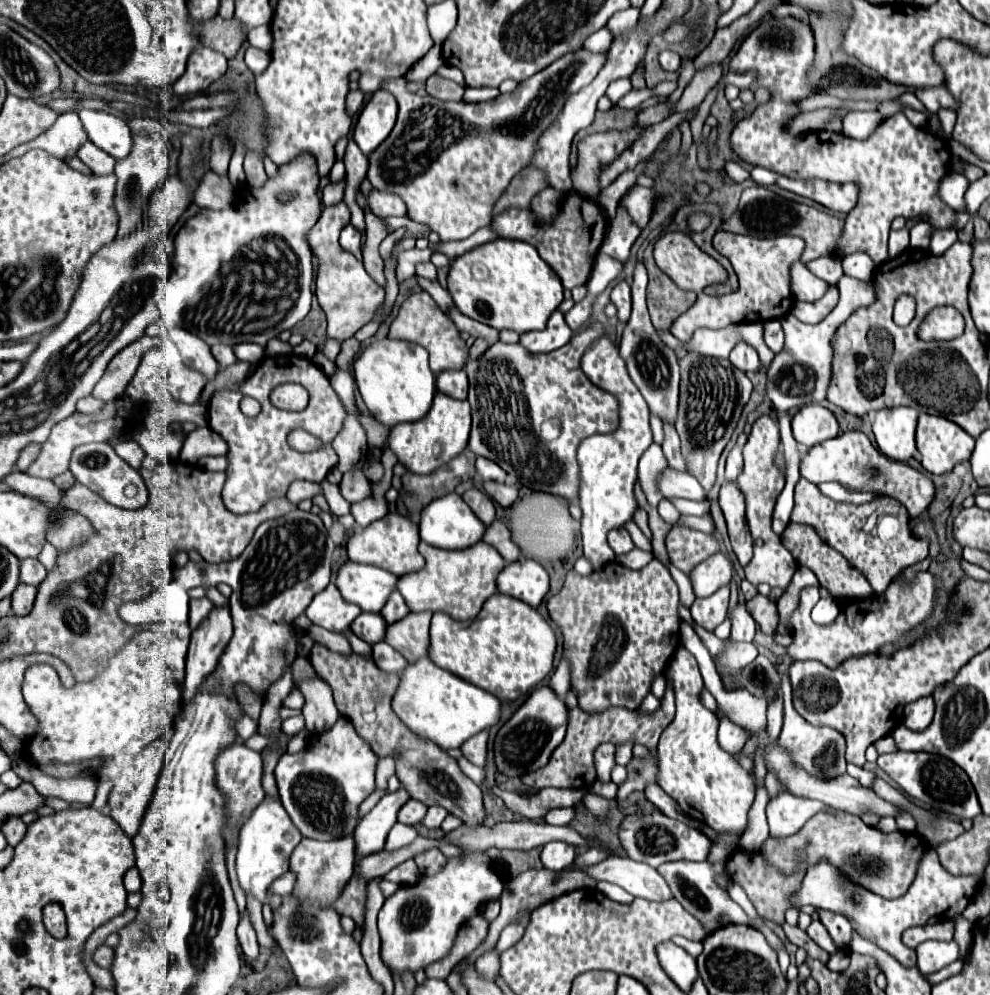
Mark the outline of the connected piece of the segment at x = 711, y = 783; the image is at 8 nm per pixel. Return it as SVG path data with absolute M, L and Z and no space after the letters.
M680 647L670 659L664 675L674 687L676 717L664 729L658 743L658 783L688 817L700 819L702 815L702 821L714 831L742 835L746 829L746 815L754 801L754 785L748 771L716 741L718 721L716 715L700 703L702 675L694 655Z

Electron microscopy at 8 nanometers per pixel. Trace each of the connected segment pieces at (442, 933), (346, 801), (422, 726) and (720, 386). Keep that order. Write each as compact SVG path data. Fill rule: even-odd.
M464 851L464 853L466 853L464 859L448 859L448 865L434 877L422 877L416 885L400 887L382 905L378 913L378 931L382 939L382 961L392 973L404 973L404 971L414 973L416 969L424 969L428 963L442 959L450 951L454 937L458 929L462 927L462 923L478 915L478 909L482 903L494 901L502 895L504 881L494 871L492 859L486 857L482 851Z
M344 717L330 731L314 735L310 745L300 753L284 753L274 769L274 775L280 801L300 833L322 841L354 835L360 821L358 807L376 787L376 763L376 753ZM312 801L316 801L316 805Z
M428 657L402 671L392 709L412 733L418 733L424 741L434 741L440 749L458 749L468 737L488 729L500 717L500 701L494 695L440 669Z
M686 353L680 357L680 407L676 431L682 439L682 455L686 457L688 471L700 481L704 489L712 489L716 479L716 465L720 453L732 437L736 421L750 399L752 383L728 359Z

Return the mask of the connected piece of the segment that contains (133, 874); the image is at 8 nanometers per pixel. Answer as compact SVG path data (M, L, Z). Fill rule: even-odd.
M132 867L126 875L124 875L124 887L128 893L138 893L140 887L142 887L142 879L140 879L140 873L136 867Z

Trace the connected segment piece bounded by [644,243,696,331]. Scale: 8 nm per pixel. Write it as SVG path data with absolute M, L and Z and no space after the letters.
M650 243L644 251L644 265L648 269L648 311L652 317L652 325L656 329L668 331L674 317L680 317L694 301L694 291L680 289L664 271L658 269L652 257L652 245Z

